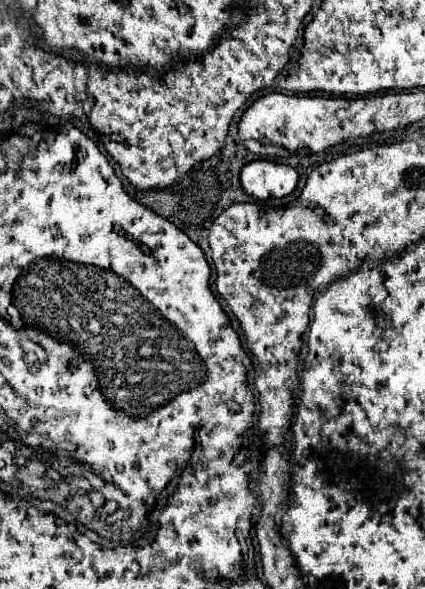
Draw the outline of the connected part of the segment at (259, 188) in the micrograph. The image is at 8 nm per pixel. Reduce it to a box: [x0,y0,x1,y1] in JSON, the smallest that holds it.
[240,161,296,199]

